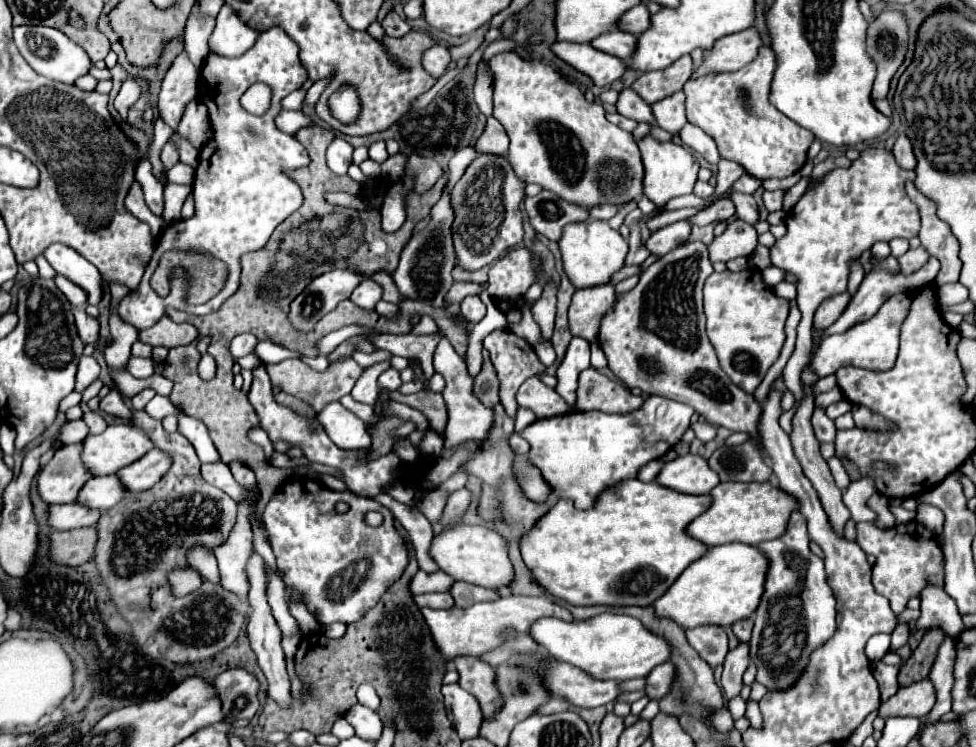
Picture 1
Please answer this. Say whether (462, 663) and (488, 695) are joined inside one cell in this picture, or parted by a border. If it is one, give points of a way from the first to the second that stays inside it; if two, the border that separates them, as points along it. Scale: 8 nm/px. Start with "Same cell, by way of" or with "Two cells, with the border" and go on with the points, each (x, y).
Same cell, by way of (471, 676)

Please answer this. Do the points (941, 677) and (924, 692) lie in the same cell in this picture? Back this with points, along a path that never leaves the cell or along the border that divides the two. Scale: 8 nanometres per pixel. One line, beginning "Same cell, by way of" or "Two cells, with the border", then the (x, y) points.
Two cells, with the border (924, 720), (930, 714), (930, 711), (934, 708), (936, 702), (936, 692), (934, 686), (932, 685), (932, 682), (928, 678)

